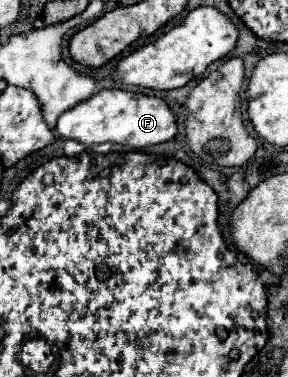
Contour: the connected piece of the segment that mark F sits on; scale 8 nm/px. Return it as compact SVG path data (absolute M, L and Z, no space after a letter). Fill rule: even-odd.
M101 90L89 100L63 112L57 122L57 132L63 138L81 142L83 146L115 142L131 148L145 148L171 140L177 132L177 120L167 102L157 96L129 90Z

